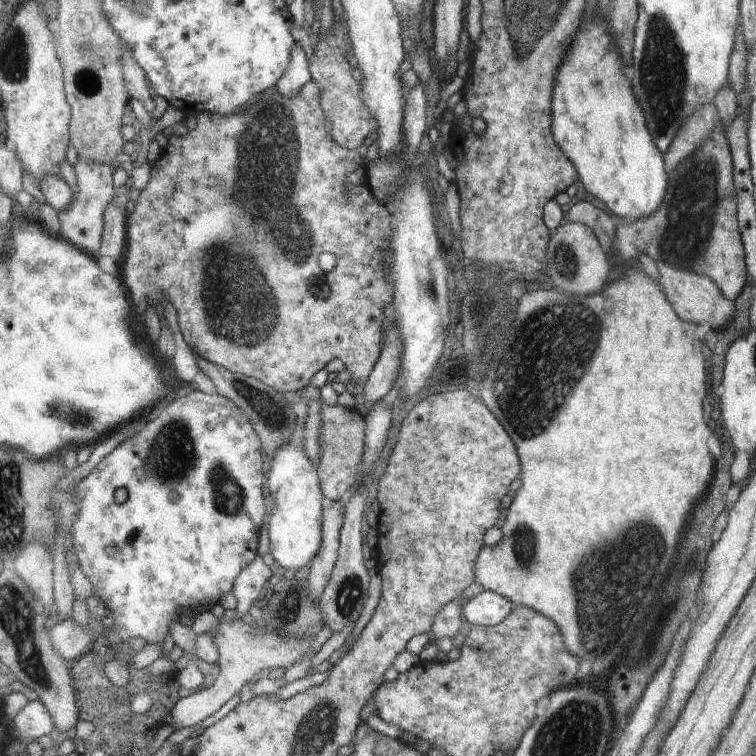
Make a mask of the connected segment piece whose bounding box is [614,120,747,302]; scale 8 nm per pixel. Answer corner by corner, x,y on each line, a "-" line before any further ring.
719,120
710,136
672,171
672,190
668,190
668,202
664,202
664,210
660,210
656,218
640,217
633,223
618,226
614,246
615,260
619,264
638,257
638,253
642,251
652,257
656,263
664,261
672,266
682,267
711,278
716,286
719,286
721,293
732,302
740,294
746,282
747,264
744,264
745,246
742,246
740,238
742,230
739,222
736,222
736,202
732,200
734,198
732,184
735,184
732,182
733,156
730,156
731,150
728,150
730,143
726,142
726,137
726,130

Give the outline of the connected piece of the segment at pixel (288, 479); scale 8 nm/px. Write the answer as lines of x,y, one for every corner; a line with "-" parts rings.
292,441
278,447
271,458
268,471
268,490
273,498
271,517
268,519
268,538
279,572
294,568
297,570
312,562
320,548
320,484
316,470
312,468
306,453

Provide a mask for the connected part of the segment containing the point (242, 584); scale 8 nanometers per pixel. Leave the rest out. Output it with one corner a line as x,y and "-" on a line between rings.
255,556
236,577
232,585
232,594
237,600
235,609
238,618
242,618
254,604
262,587
269,586
270,580
274,580
273,570
264,563
262,557

